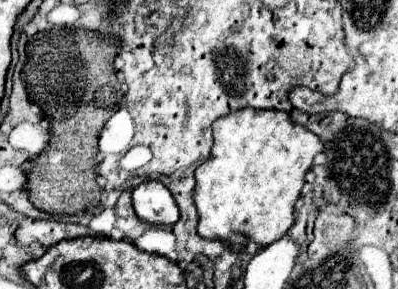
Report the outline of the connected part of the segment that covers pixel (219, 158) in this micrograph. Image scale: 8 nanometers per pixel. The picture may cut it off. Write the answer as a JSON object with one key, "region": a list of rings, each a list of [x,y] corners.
{"region":[[[240,109],[228,117],[218,119],[214,125],[212,155],[196,169],[194,203],[198,209],[198,235],[228,243],[230,247],[248,247],[250,243],[266,247],[288,233],[294,223],[294,203],[300,197],[304,175],[314,157],[324,151],[322,141],[308,129],[294,125],[284,111],[270,109]]]}

